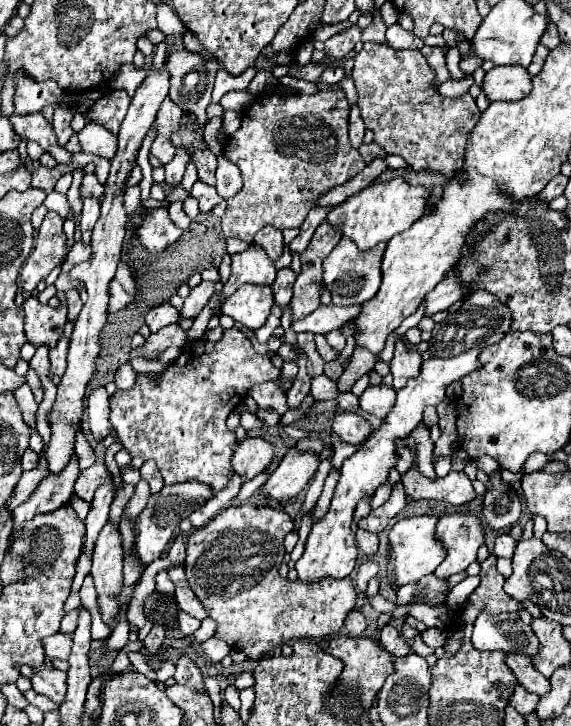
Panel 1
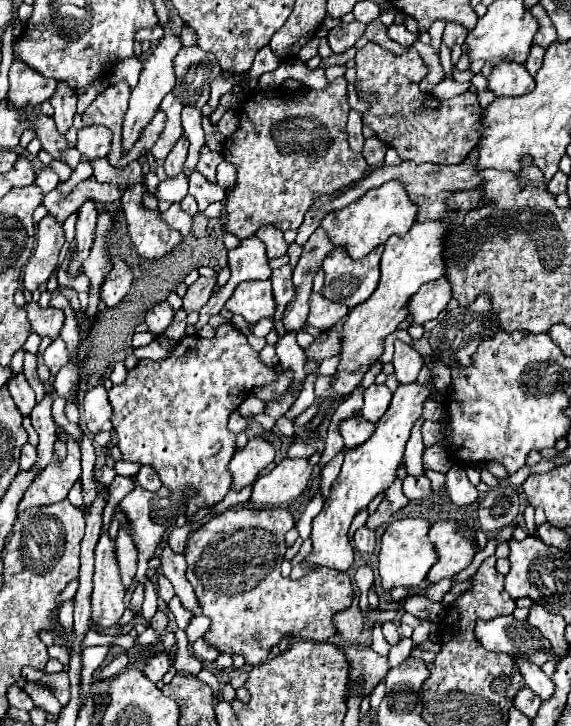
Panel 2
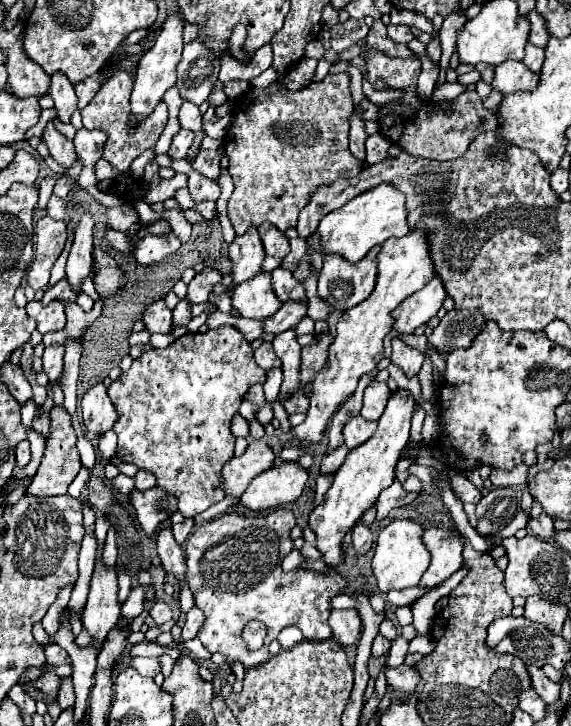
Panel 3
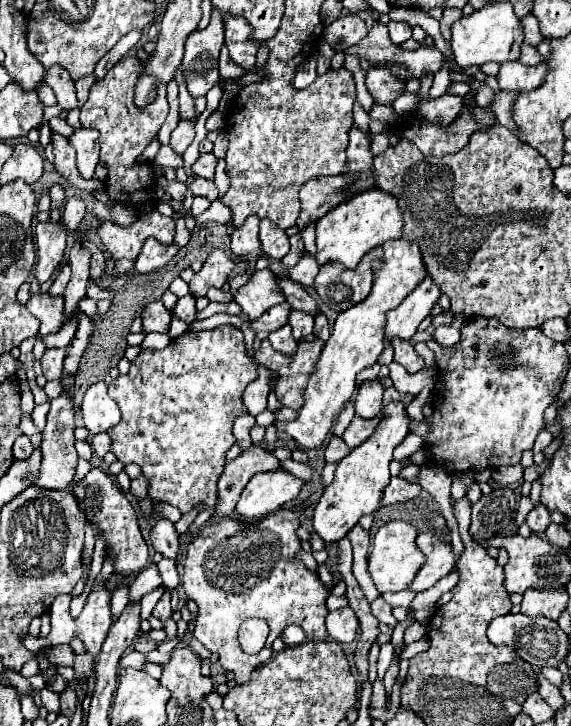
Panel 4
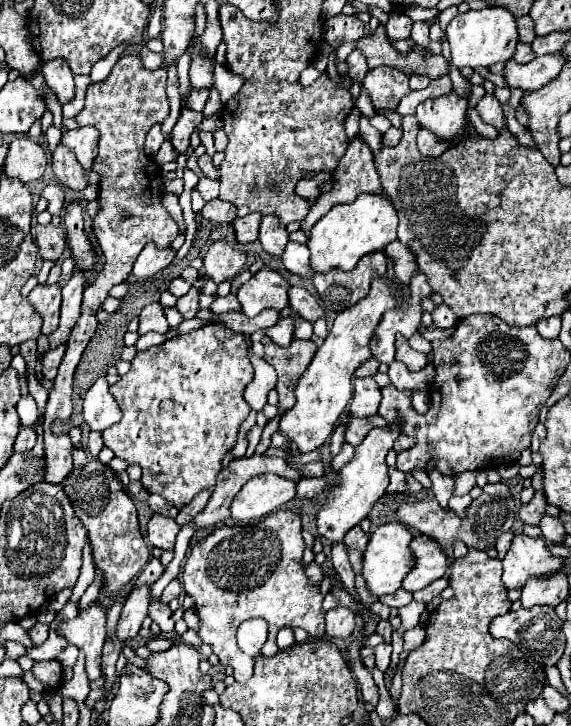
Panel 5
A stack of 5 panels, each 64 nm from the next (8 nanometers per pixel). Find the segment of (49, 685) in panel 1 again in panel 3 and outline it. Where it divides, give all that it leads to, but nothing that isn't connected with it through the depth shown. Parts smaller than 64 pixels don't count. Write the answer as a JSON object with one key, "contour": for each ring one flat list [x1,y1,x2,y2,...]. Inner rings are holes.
{"contour":[[62,678,62,684,60,684,60,692,58,692,58,704,62,710,68,710,68,708,74,708,74,684,72,684,72,678]]}

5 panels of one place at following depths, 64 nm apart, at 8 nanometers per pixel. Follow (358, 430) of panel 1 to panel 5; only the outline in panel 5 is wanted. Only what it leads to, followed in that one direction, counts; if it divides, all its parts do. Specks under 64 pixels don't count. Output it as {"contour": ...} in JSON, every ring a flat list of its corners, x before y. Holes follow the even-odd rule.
{"contour":[[378,414,366,416,366,418,352,418,352,422,346,428,346,442,352,446,358,446,372,428,388,428,388,426,390,424]]}

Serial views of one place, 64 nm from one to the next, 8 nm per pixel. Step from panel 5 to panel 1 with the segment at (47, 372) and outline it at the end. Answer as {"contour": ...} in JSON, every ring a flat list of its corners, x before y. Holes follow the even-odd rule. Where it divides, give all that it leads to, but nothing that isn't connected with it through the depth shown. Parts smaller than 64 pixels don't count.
{"contour":[[60,338,54,348,50,348,50,372,56,376,64,374,66,368,66,354,68,354,68,338]]}

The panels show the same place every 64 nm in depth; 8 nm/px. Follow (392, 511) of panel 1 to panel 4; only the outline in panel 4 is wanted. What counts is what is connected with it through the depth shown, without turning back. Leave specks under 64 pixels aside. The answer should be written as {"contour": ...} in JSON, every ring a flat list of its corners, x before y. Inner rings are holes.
{"contour":[[392,476,388,488,384,490,384,498,382,498,382,504,388,506,388,504,394,504,394,502,404,502,404,500,412,500,420,494,420,484,416,482,408,482,404,480,402,476]]}

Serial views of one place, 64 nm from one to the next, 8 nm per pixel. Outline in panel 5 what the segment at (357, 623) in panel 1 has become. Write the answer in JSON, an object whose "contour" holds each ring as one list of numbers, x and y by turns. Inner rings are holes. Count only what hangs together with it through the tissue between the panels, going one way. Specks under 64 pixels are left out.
{"contour":[[342,606,328,610,326,612,326,634,338,636,338,638,348,638,354,630,354,618,356,618,356,614]]}

